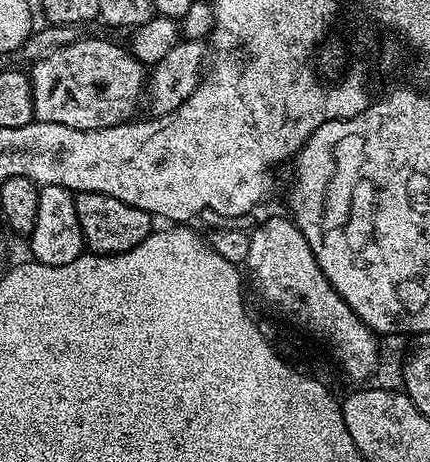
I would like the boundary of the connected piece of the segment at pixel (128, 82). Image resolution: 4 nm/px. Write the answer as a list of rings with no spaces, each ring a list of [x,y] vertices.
[[[78,37],[76,42],[67,44],[63,48],[59,48],[55,52],[51,52],[47,56],[43,56],[38,62],[32,63],[31,77],[29,79],[31,88],[33,89],[33,116],[36,121],[50,122],[51,124],[63,124],[67,128],[79,128],[80,130],[98,130],[99,128],[111,128],[118,126],[124,122],[130,121],[134,117],[133,114],[137,110],[137,105],[142,105],[143,95],[147,90],[147,70],[142,66],[141,61],[132,54],[128,49],[125,50],[117,42],[108,42],[105,38],[85,38]]]

